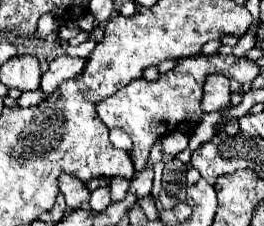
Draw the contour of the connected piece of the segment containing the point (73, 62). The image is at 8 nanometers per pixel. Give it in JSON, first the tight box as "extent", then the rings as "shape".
{"extent":[41,55,87,95],"shape":[[[61,55],[57,59],[53,59],[49,63],[49,71],[43,73],[43,81],[41,81],[41,89],[51,95],[63,81],[67,79],[75,79],[83,73],[87,59],[79,59],[79,57],[69,57],[69,55]]]}

